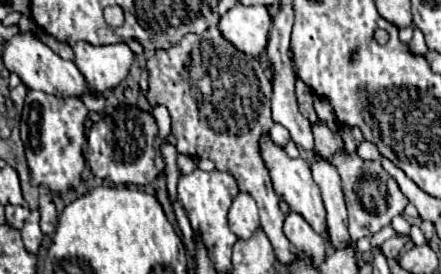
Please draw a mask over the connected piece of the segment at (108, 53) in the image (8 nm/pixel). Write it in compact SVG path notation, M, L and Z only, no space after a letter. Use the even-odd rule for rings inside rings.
M79 42L75 44L73 52L77 68L83 72L89 86L97 92L105 92L123 82L133 64L131 48L121 42L109 46Z

